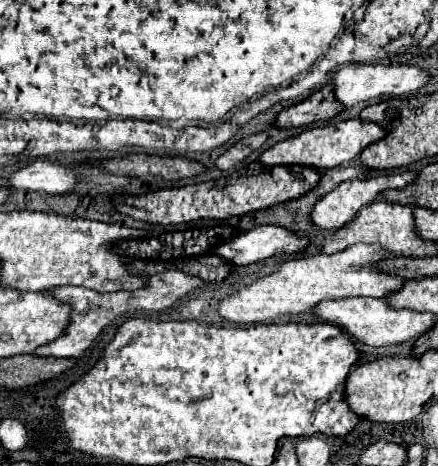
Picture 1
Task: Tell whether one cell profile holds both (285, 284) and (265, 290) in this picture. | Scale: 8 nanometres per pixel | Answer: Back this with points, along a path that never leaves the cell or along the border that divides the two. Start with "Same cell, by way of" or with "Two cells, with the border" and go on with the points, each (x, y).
Same cell, by way of (274, 284)

